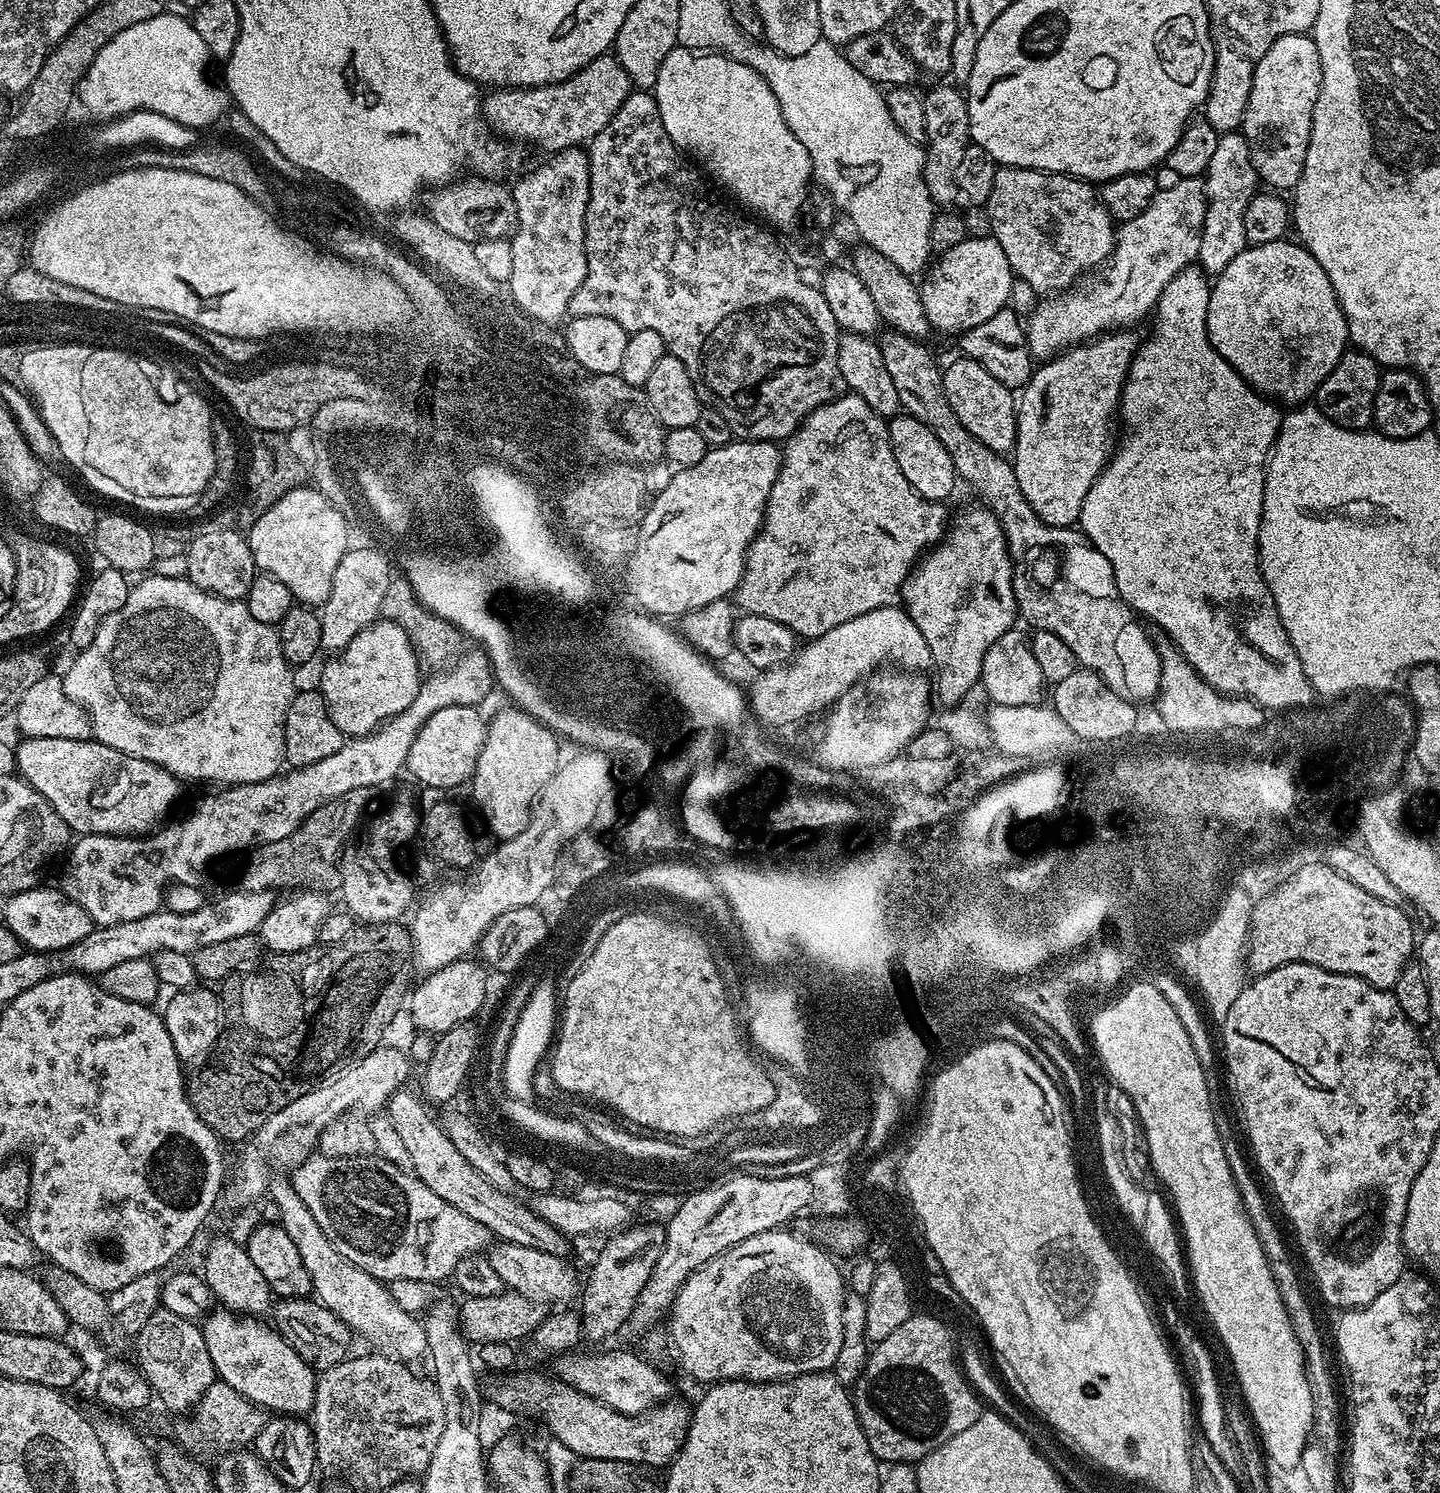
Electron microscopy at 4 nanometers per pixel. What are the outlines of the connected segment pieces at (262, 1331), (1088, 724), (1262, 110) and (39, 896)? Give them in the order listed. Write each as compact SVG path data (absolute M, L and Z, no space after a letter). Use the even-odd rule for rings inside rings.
M227 1310L219 1311L210 1311L202 1321L206 1350L210 1354L210 1362L214 1362L217 1377L224 1380L226 1386L238 1390L247 1400L254 1402L269 1413L297 1418L307 1417L314 1406L317 1373L302 1358L298 1358L296 1351L285 1342L275 1327L268 1325L267 1328L266 1325L260 1324L264 1322L247 1314L240 1315Z
M1077 667L1071 676L1061 679L1055 685L1056 693L1051 703L1079 737L1086 736L1090 740L1124 740L1136 728L1136 708L1126 697L1119 696L1104 679L1101 673L1091 668Z
M1303 32L1286 34L1262 54L1258 66L1254 70L1254 82L1250 86L1250 102L1246 106L1246 114L1242 125L1242 134L1248 139L1252 148L1252 161L1257 177L1269 184L1269 189L1295 189L1296 183L1302 178L1302 170L1306 162L1306 154L1310 146L1314 106L1320 97L1322 86L1322 58L1318 54L1318 46L1311 35Z
M37 886L13 892L6 899L3 923L16 935L25 949L37 953L59 954L94 930L90 914L67 891Z

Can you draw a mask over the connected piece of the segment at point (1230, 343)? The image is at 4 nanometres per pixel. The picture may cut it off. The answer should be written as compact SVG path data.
M1292 238L1251 245L1243 248L1233 258L1230 266L1226 266L1226 270L1222 270L1219 276L1215 277L1212 284L1206 326L1208 327L1208 337L1214 346L1214 350L1218 350L1218 354L1222 354L1222 358L1226 358L1226 362L1230 362L1232 369L1249 386L1255 388L1261 396L1269 397L1281 405L1288 404L1287 406L1300 406L1305 402L1311 401L1315 397L1318 386L1338 366L1338 362L1344 356L1350 344L1348 339L1348 319L1344 317L1344 311L1338 302L1334 286L1330 286L1330 278L1326 274L1326 270L1322 270L1322 266L1318 266L1318 258L1314 258L1314 254L1307 252L1303 244Z

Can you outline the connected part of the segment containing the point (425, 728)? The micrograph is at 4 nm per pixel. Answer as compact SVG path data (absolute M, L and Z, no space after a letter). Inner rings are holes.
M446 706L434 713L430 718L426 718L426 722L419 728L416 733L411 737L410 743L406 749L406 768L410 773L412 771L412 776L417 780L420 784L425 784L428 788L456 788L459 784L467 785L469 781L471 781L472 775L476 772L476 759L478 758L478 754L482 750L482 746L484 745L484 739L486 738L486 734L488 733L488 724L486 720L483 720L480 717L481 709L476 706Z

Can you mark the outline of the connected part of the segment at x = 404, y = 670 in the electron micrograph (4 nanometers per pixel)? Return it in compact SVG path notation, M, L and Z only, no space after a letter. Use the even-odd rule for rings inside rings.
M377 619L376 623L349 640L324 668L318 691L323 696L334 726L345 737L367 736L381 727L382 722L407 711L422 683L421 661L412 647L412 637L392 620Z

